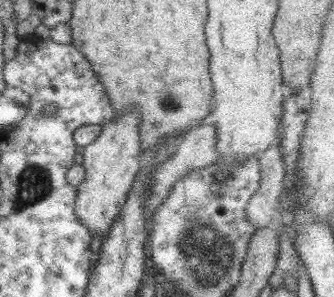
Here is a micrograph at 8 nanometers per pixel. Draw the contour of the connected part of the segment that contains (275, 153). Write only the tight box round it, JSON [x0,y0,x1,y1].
[246,141,285,229]

